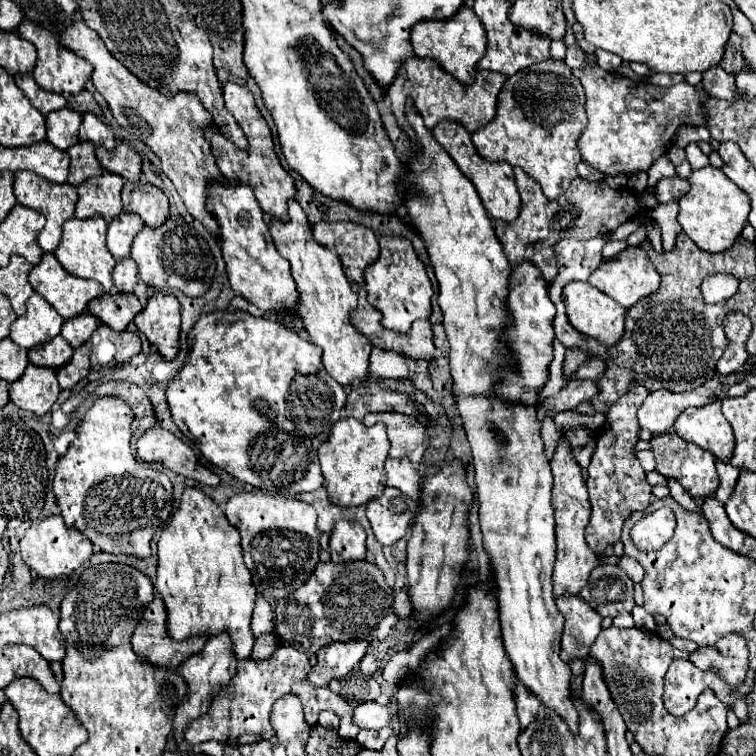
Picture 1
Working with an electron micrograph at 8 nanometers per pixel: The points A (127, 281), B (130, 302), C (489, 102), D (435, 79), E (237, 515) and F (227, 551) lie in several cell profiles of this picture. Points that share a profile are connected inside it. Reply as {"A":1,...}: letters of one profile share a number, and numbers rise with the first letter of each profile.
{"A":1,"B":2,"C":3,"D":3,"E":4,"F":5}

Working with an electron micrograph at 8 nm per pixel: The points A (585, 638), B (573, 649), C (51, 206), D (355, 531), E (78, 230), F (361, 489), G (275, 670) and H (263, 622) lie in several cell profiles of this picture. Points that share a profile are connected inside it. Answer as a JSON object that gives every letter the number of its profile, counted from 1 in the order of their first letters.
{"A":1,"B":1,"C":2,"D":3,"E":4,"F":5,"G":6,"H":7}

